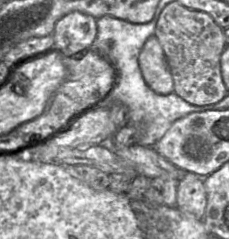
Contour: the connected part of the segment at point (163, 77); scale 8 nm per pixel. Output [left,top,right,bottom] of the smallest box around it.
[139,35,174,95]

